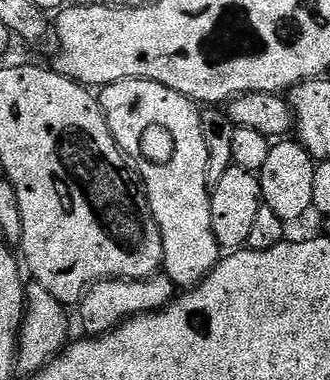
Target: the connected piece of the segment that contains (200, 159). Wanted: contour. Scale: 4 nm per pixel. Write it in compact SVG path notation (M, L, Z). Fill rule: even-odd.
M123 80L103 85L99 89L98 99L110 126L110 134L114 134L124 155L131 158L138 169L152 217L162 234L163 275L170 277L177 289L191 290L202 283L211 274L213 266L222 259L222 249L214 238L214 226L210 226L208 151L206 138L202 138L201 109L187 96L170 90L170 86L149 80Z

